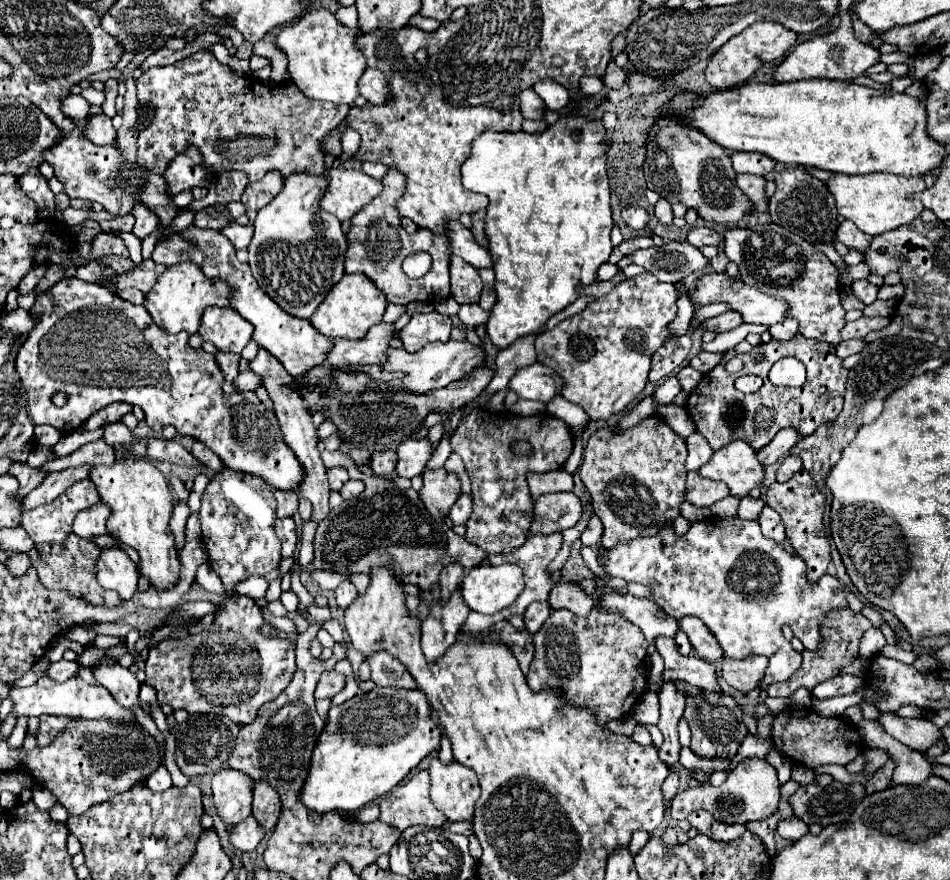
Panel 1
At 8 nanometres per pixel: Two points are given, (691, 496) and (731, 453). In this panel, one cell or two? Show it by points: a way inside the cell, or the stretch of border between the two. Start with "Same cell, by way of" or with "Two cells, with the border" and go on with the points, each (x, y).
Two cells, with the border (698, 471), (698, 474), (704, 478), (727, 484), (727, 487), (730, 488), (730, 495)

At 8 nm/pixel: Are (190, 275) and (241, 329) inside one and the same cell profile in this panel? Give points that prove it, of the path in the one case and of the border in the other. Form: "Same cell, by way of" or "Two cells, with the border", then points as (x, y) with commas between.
Two cells, with the border (199, 333), (201, 319), (203, 313), (206, 311), (206, 308), (216, 306), (226, 307), (229, 305)

